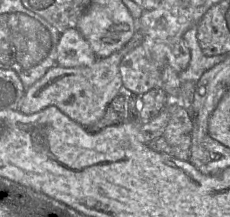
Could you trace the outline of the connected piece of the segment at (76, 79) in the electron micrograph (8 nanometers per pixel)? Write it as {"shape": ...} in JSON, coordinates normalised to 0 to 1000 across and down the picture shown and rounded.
{"shape":[[[591,134],[539,217],[465,267],[426,267],[391,304],[274,313],[248,295],[191,350],[109,415],[78,507],[113,530],[161,521],[213,488],[248,493],[274,525],[361,585],[430,558],[457,525],[474,475],[530,429],[530,369],[517,300],[530,267],[617,194],[617,157]]]}

